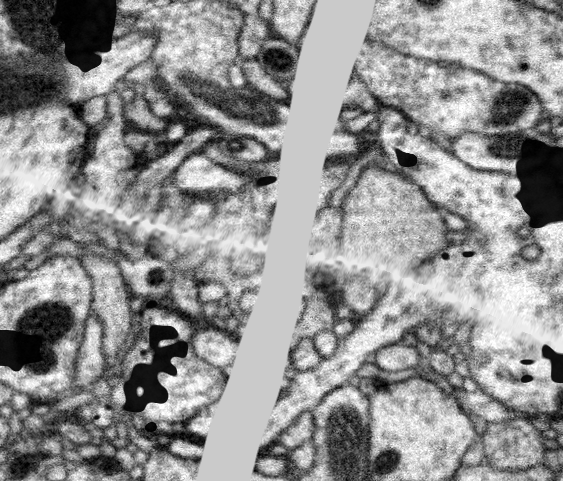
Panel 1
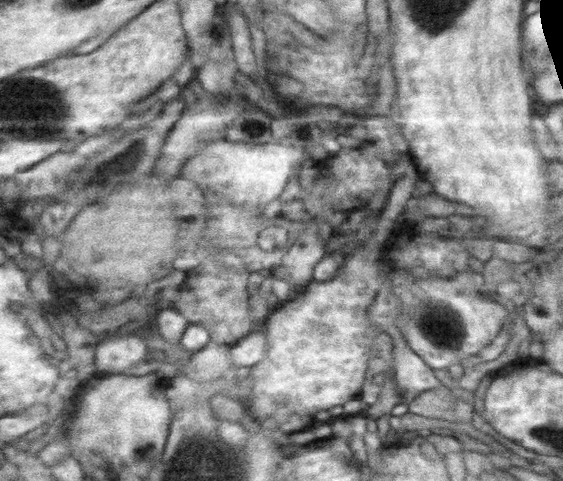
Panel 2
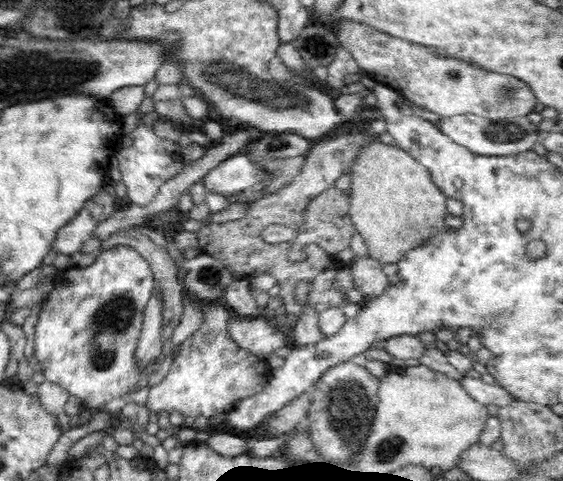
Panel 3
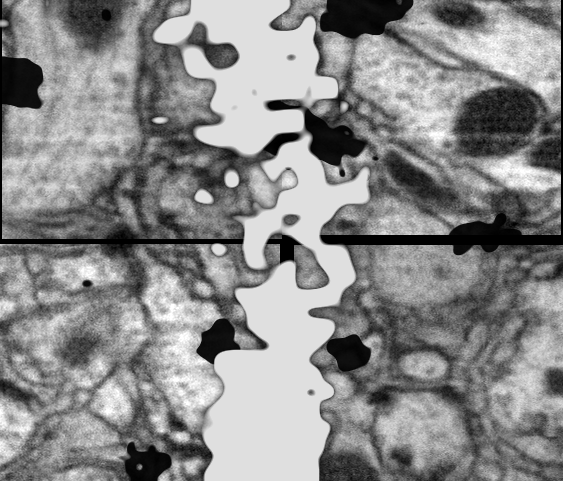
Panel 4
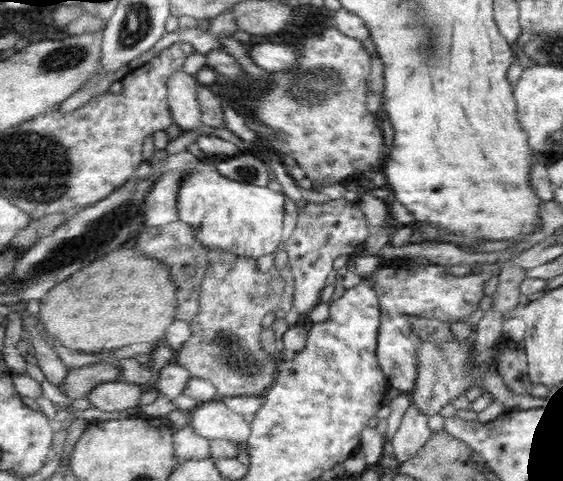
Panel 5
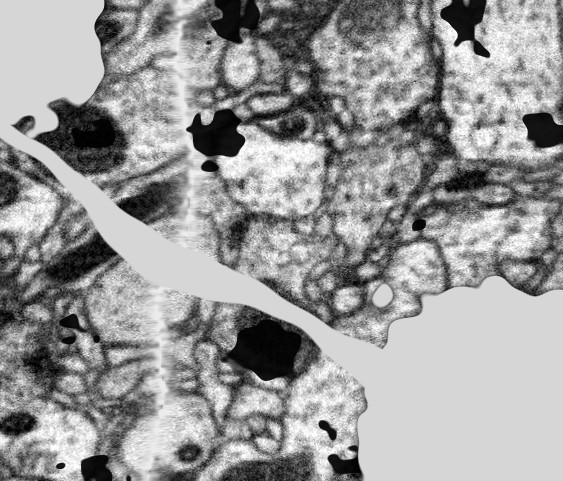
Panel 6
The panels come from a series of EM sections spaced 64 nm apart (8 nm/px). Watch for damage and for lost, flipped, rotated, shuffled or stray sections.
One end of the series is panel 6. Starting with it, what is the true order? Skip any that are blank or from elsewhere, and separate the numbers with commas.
6, 5, 4, 2, 1, 3

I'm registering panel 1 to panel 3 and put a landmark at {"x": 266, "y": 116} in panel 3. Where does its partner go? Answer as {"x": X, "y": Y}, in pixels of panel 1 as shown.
{"x": 224, "y": 120}

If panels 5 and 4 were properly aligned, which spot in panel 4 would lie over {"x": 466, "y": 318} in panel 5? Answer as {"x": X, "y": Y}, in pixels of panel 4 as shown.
{"x": 52, "y": 299}

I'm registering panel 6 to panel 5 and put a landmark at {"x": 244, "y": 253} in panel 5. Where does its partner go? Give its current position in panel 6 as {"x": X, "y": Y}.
{"x": 284, "y": 210}

